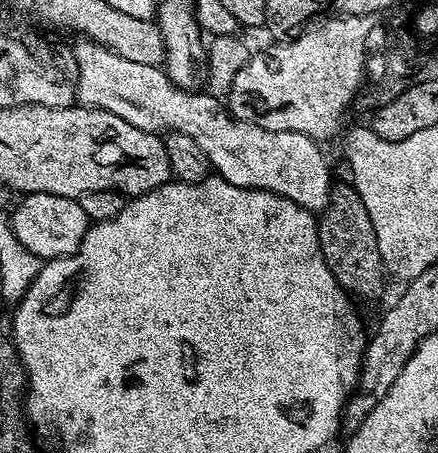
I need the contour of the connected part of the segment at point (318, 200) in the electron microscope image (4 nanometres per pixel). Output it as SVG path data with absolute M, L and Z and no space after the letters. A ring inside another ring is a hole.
M79 41L76 47L73 47L73 54L75 56L75 63L79 67L79 77L77 80L77 99L82 106L85 107L99 107L102 111L113 113L117 117L121 117L125 121L129 121L129 125L137 125L137 129L142 131L149 131L152 133L167 133L176 131L177 133L185 133L189 137L193 137L197 141L197 145L201 145L201 153L205 153L208 164L213 168L214 174L218 178L229 181L238 187L255 187L259 191L272 191L275 195L285 197L289 201L293 201L297 206L302 207L304 212L314 213L322 212L323 208L327 206L329 197L331 196L331 189L333 186L333 172L329 166L329 160L323 156L323 151L316 140L311 139L308 135L302 135L296 131L270 131L264 127L259 127L256 123L249 123L245 119L237 119L230 114L222 102L219 103L214 94L206 93L207 95L195 95L190 90L182 90L175 86L164 70L159 67L150 67L149 65L137 65L137 61L125 61L125 57L121 57L117 53L113 53L108 47L102 47L100 43L93 43L90 41Z

